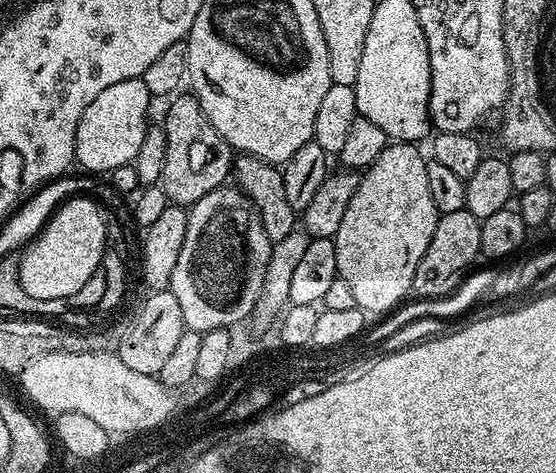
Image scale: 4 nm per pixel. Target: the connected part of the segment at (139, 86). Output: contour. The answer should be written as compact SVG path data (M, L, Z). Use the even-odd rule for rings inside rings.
M141 79L118 82L102 90L102 94L98 94L98 98L86 106L82 118L74 124L75 159L84 167L81 169L92 174L110 174L118 166L133 163L150 123L148 102L150 95Z

